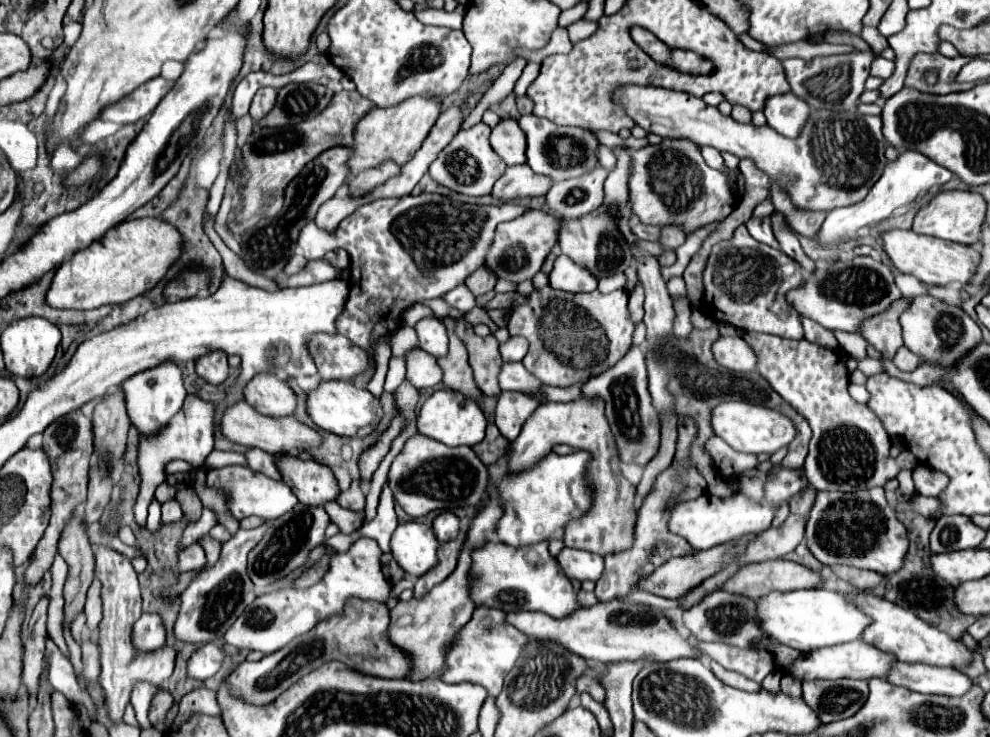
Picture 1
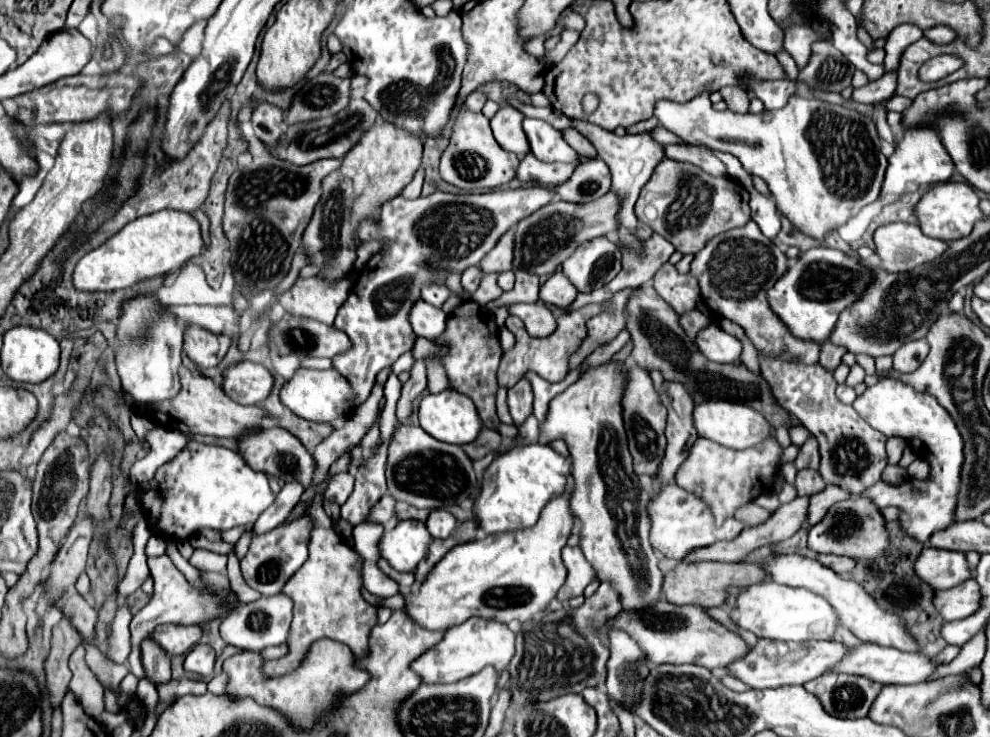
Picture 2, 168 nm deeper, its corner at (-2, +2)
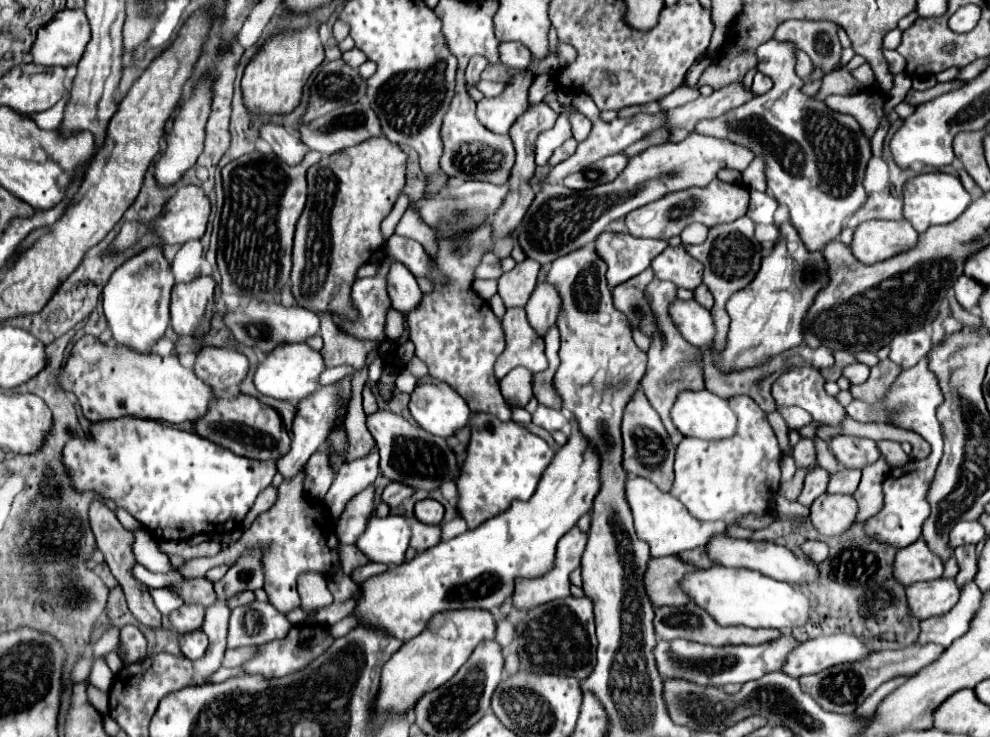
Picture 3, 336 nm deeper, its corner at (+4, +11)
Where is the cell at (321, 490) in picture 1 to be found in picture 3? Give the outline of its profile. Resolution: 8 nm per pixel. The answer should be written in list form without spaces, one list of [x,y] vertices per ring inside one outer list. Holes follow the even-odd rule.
[[[240,394],[234,400],[224,400],[224,398],[212,400],[208,412],[196,422],[196,432],[202,438],[212,440],[212,442],[232,450],[238,456],[246,456],[246,458],[262,460],[262,462],[280,460],[284,454],[288,454],[288,448],[292,444],[290,434],[288,434],[286,426],[282,424],[280,414],[274,408],[270,408],[270,406],[262,404],[260,400],[246,396],[246,394]]]

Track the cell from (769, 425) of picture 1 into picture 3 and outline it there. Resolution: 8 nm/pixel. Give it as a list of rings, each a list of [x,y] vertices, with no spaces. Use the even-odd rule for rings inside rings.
[[[684,390],[672,406],[672,422],[684,436],[704,440],[732,438],[736,434],[736,414],[726,398],[712,392]]]

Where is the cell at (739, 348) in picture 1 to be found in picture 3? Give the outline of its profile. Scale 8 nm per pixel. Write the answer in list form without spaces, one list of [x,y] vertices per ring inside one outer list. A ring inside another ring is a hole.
[[[676,300],[670,306],[670,314],[672,314],[672,320],[678,326],[680,334],[690,344],[704,348],[714,342],[716,326],[714,326],[712,314],[704,306],[700,306],[696,300],[690,300],[690,302]]]

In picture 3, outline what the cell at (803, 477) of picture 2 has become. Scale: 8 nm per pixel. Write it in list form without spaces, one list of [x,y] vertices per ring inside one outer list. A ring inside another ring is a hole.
[[[802,438],[794,452],[792,452],[792,458],[796,462],[798,468],[804,468],[804,470],[810,470],[816,466],[816,450],[814,450],[814,442],[810,438]]]

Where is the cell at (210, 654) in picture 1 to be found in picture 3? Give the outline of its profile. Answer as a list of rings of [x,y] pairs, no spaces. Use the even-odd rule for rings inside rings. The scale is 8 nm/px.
[[[204,632],[184,634],[184,636],[180,636],[180,648],[188,660],[198,660],[204,656],[204,652],[208,648],[208,638]]]

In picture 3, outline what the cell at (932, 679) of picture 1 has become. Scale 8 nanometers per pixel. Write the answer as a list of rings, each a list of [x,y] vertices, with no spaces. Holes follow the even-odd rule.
[[[852,634],[820,636],[814,640],[806,640],[798,648],[794,648],[782,670],[792,678],[800,678],[804,674],[822,672],[830,666],[860,662],[872,652],[874,650],[868,648],[868,644]]]

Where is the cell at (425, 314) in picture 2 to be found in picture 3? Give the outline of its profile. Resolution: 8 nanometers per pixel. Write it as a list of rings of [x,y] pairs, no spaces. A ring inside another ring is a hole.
[[[394,262],[390,268],[388,294],[392,300],[392,308],[402,314],[410,314],[416,306],[420,306],[420,300],[424,296],[416,278],[400,262]]]

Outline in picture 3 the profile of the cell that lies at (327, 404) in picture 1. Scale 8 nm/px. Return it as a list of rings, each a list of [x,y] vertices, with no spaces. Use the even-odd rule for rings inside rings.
[[[282,344],[268,352],[266,360],[260,362],[256,374],[254,374],[254,384],[264,396],[272,396],[278,400],[288,400],[288,402],[300,402],[308,398],[312,392],[320,388],[318,380],[320,374],[326,370],[324,358],[320,352],[312,350],[308,344]]]

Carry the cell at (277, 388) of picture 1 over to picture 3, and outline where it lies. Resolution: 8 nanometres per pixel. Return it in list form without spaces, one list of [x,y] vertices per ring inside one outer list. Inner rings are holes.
[[[202,348],[196,354],[194,372],[212,390],[220,392],[230,386],[240,386],[248,374],[248,358],[238,350]]]

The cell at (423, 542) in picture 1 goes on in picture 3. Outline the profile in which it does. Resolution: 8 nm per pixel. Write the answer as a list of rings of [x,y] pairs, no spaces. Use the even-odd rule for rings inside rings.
[[[390,514],[386,518],[372,516],[368,520],[368,528],[364,536],[360,536],[356,546],[370,558],[370,562],[398,566],[400,562],[404,562],[410,536],[412,536],[412,528],[406,516],[400,514]]]

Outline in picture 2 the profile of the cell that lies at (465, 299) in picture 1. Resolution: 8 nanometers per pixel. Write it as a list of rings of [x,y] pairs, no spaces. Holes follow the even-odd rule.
[[[478,265],[466,269],[466,271],[462,273],[462,287],[464,287],[468,293],[474,293],[474,291],[478,289],[482,277],[484,277],[484,273],[482,273],[482,269],[480,269]]]

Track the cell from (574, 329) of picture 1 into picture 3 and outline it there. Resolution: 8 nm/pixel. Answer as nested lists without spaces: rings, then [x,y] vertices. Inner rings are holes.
[[[508,308],[502,320],[502,330],[506,336],[506,348],[494,366],[498,380],[502,380],[516,366],[524,366],[532,374],[548,368],[544,338],[538,336],[538,332],[528,324],[524,308]]]

